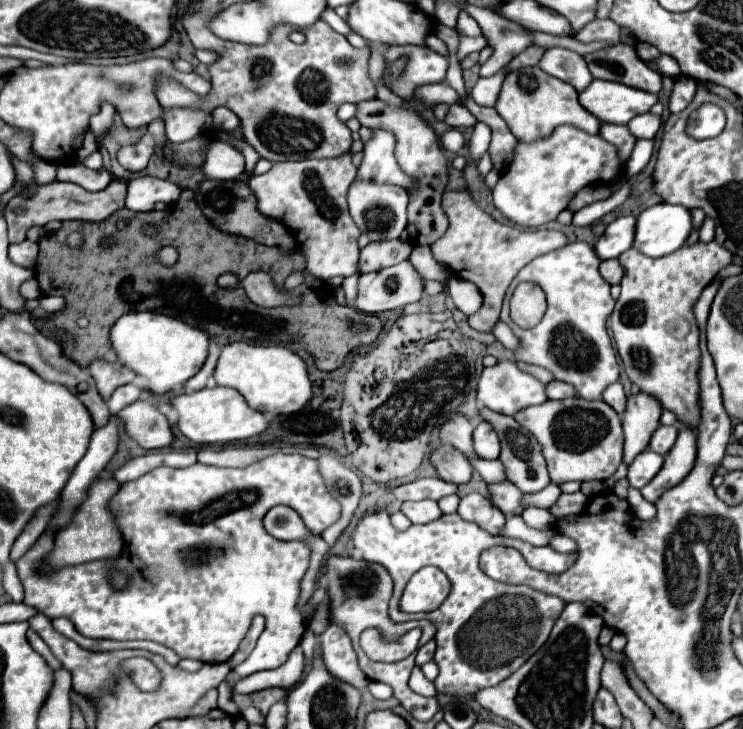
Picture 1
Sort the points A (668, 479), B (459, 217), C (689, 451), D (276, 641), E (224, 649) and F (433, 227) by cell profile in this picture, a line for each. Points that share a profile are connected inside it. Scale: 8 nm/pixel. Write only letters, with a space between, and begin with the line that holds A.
A C
B
D E
F

